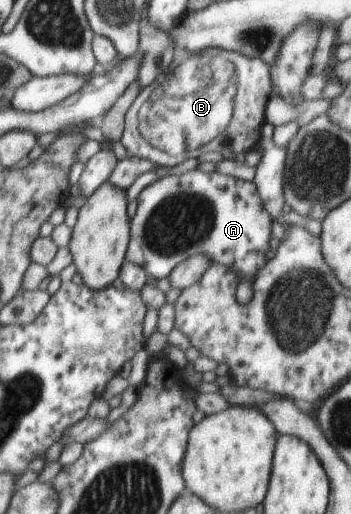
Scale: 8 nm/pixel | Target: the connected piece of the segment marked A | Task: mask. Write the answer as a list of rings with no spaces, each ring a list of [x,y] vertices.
[[[194,169],[182,175],[167,175],[144,187],[138,195],[136,213],[130,221],[129,250],[126,260],[142,267],[145,275],[160,280],[167,277],[172,265],[185,262],[198,254],[207,256],[211,264],[225,266],[237,277],[236,299],[246,304],[253,299],[253,280],[257,272],[267,263],[266,251],[270,245],[269,213],[253,182],[243,181],[214,171]]]

